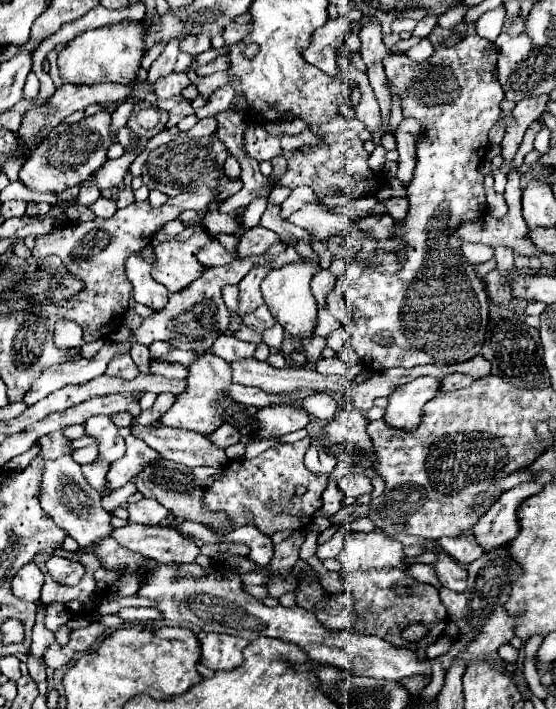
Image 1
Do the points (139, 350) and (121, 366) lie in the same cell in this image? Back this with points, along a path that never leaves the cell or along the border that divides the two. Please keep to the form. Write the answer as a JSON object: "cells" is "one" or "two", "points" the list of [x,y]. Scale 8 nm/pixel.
{"cells":"two","points":[[130,353],[133,362],[135,362],[135,364],[139,367],[140,373]]}

